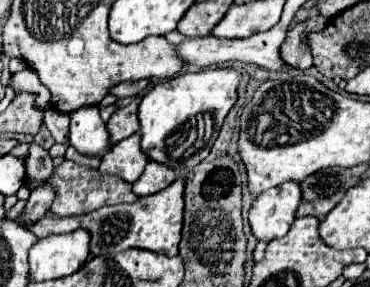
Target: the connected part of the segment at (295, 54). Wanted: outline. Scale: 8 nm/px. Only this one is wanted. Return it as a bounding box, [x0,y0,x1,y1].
[280,16,328,70]

